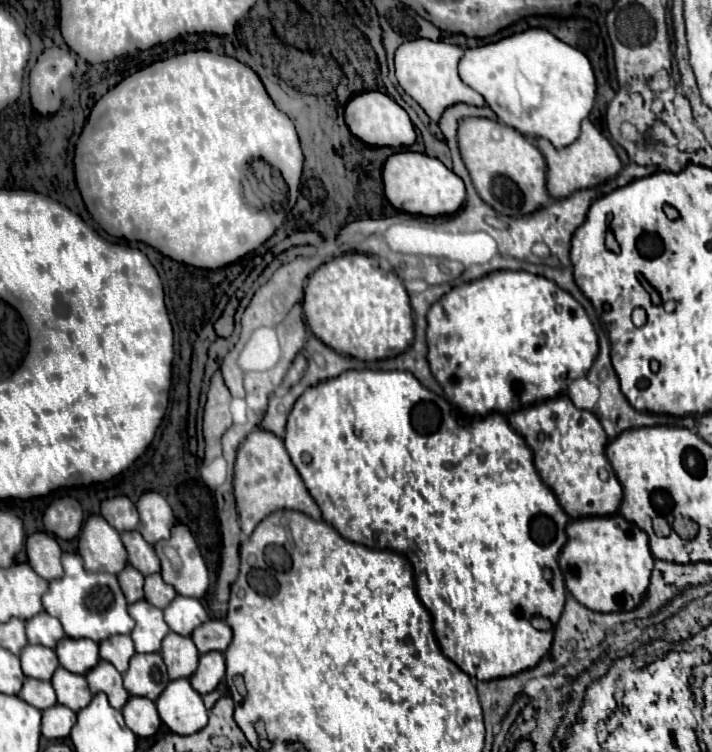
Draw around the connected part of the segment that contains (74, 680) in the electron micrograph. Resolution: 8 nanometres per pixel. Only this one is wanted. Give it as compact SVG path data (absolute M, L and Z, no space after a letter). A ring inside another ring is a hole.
M58 668L58 672L54 672L52 686L56 690L58 704L68 706L74 712L80 712L92 700L92 692L86 684L86 678L80 674L72 674L66 668Z

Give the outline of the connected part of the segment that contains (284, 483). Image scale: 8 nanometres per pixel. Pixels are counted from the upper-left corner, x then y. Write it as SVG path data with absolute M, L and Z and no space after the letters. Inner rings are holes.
M262 428L250 432L244 444L240 444L238 448L238 458L234 466L234 496L236 496L238 516L240 516L240 528L248 536L270 512L276 512L282 508L306 512L314 520L322 518L320 508L308 494L298 470L294 468L286 452L284 440L280 440L278 436Z

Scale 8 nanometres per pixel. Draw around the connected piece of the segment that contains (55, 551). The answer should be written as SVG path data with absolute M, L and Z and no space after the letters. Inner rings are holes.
M46 532L30 534L26 540L26 554L32 570L46 582L62 578L62 564L60 564L62 550L54 536Z

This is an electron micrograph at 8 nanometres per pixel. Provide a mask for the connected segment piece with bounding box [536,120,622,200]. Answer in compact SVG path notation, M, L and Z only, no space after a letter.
M590 120L582 122L582 134L580 134L580 138L574 144L562 148L562 150L556 150L544 138L538 138L536 144L538 144L538 148L544 154L546 164L548 164L546 188L548 188L548 194L554 200L562 200L562 198L566 198L566 196L570 196L570 194L574 194L578 190L594 188L598 184L604 184L606 180L614 178L622 170L622 162L620 162L616 150L612 148L610 140L604 134L600 134L600 130Z

